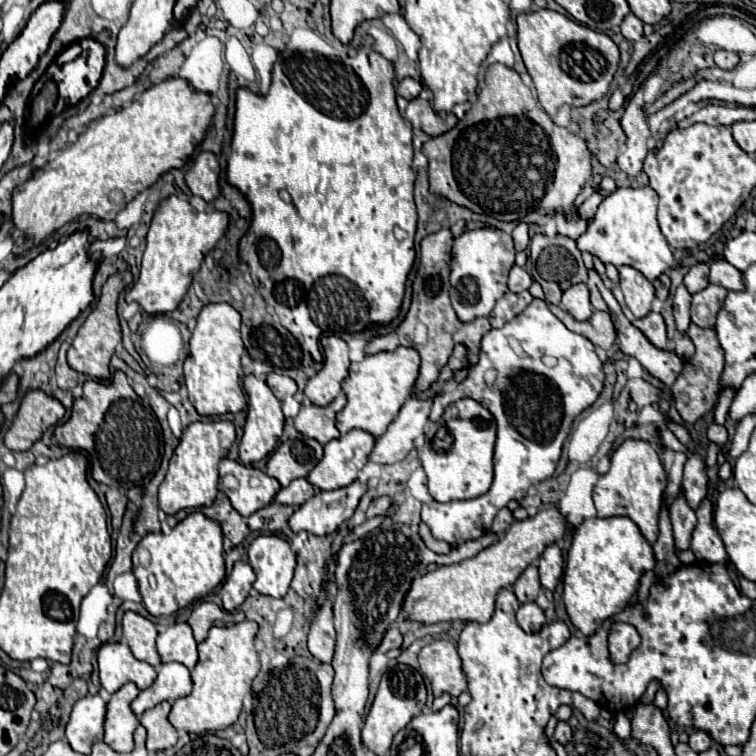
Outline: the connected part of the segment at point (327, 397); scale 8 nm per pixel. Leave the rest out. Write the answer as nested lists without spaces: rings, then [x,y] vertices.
[[[337,335],[323,337],[321,345],[325,353],[325,363],[323,369],[307,381],[305,395],[311,399],[313,405],[325,407],[341,393],[341,383],[349,373],[349,348]]]

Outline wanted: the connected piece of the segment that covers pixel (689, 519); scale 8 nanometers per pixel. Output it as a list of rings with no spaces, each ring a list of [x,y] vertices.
[[[679,495],[677,501],[669,509],[671,515],[671,525],[675,531],[675,551],[685,551],[689,549],[691,543],[691,533],[697,525],[695,511],[685,503],[685,497]]]

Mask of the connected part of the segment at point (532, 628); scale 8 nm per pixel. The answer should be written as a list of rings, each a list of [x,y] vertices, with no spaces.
[[[523,603],[517,611],[517,623],[525,633],[537,633],[547,623],[547,619],[537,603]]]

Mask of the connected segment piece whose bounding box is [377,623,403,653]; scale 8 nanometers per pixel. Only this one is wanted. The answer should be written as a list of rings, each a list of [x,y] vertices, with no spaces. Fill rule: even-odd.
[[[395,623],[395,625],[391,625],[389,631],[385,633],[385,639],[383,639],[383,643],[377,647],[377,651],[387,653],[387,651],[391,651],[391,649],[399,649],[401,643],[403,643],[403,635],[401,635],[401,631],[399,631],[399,625]]]

